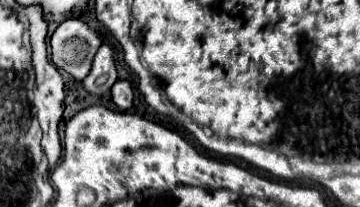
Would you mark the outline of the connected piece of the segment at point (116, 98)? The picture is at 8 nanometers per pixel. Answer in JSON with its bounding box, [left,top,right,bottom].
[112,81,134,111]

